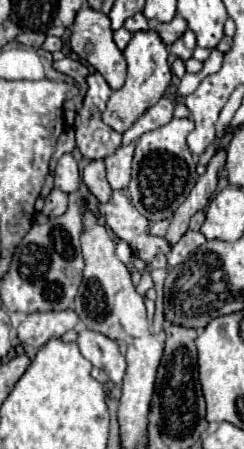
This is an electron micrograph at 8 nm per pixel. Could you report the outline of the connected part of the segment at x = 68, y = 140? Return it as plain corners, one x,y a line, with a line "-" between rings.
66,128
58,138
54,155
50,161
49,173
54,175
55,167
52,167
53,162
58,161
59,158
68,152
72,152
76,147
76,136
73,128

